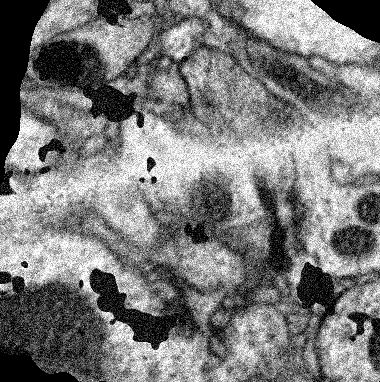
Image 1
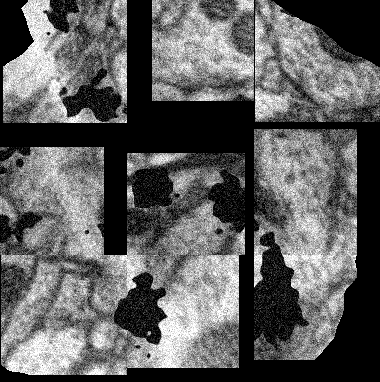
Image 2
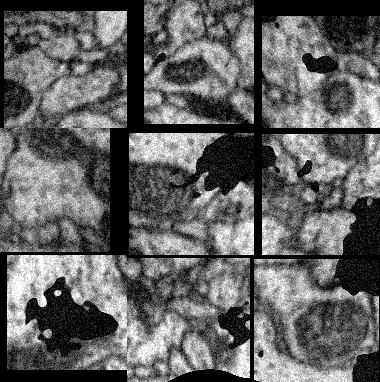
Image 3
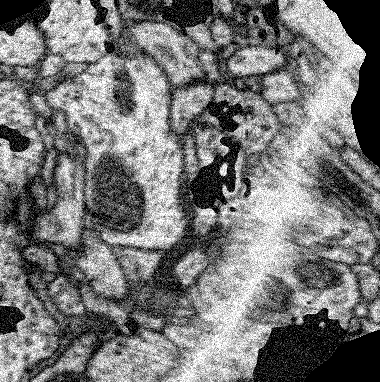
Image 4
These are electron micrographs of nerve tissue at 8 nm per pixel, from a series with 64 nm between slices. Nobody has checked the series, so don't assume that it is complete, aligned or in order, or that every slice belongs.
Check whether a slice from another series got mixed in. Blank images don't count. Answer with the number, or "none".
none

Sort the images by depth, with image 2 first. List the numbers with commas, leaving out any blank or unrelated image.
2, 1, 4, 3

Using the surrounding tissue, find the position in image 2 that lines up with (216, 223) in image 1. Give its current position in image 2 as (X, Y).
(159, 221)

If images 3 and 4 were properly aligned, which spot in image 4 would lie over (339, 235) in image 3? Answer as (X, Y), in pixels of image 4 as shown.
(144, 352)

